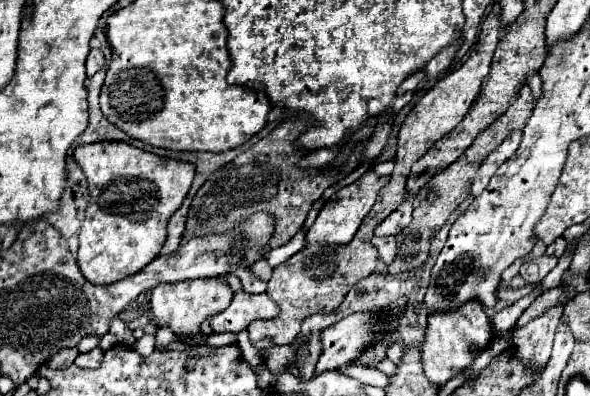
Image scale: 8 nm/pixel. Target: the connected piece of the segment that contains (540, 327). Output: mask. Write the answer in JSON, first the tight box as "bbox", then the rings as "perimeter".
{"bbox":[512,306,562,370],"perimeter":[[[556,306],[512,334],[516,356],[520,358],[520,362],[524,362],[532,370],[546,366],[552,352],[552,340],[560,316],[562,316],[562,306]]]}

